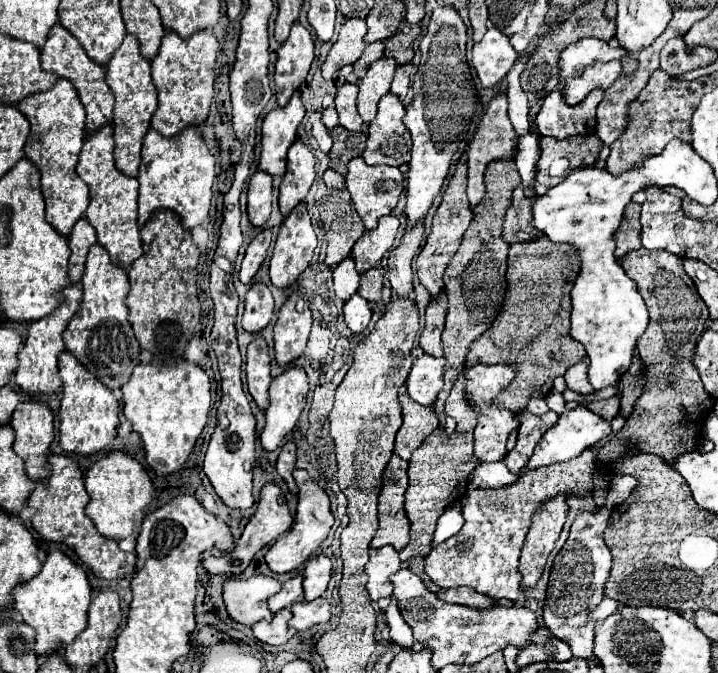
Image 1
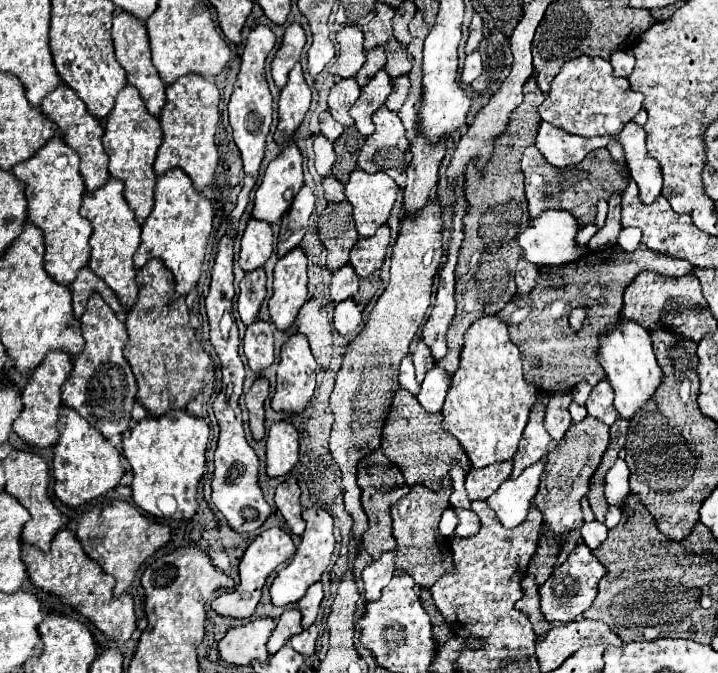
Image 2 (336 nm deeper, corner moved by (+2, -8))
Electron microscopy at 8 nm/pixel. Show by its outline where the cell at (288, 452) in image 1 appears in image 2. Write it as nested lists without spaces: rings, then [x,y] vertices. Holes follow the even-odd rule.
[[[291,474],[277,486],[277,492],[275,492],[275,504],[293,534],[301,534],[305,530],[305,522],[301,518],[299,494],[301,494],[299,484],[297,484],[295,476],[291,476]]]

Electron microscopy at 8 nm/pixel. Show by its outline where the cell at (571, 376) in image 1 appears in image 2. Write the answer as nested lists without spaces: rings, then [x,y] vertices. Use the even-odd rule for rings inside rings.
[[[601,380],[589,394],[587,398],[587,404],[585,404],[589,416],[593,418],[599,418],[601,422],[605,424],[613,424],[617,420],[617,410],[613,406],[613,388],[607,380]]]

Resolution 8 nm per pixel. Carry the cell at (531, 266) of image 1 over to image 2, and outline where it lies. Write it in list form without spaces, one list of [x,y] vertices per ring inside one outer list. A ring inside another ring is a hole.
[[[615,244],[615,248],[607,248],[603,252],[589,252],[581,260],[571,262],[571,264],[563,264],[559,268],[563,268],[563,276],[567,276],[567,284],[563,288],[547,288],[543,284],[543,274],[539,274],[537,284],[531,290],[531,296],[515,294],[507,302],[507,306],[497,314],[503,322],[507,322],[509,336],[511,336],[513,344],[521,350],[525,380],[531,386],[535,386],[539,392],[549,392],[549,394],[571,392],[571,388],[575,388],[579,382],[587,382],[587,384],[595,386],[599,380],[605,378],[603,368],[597,366],[597,354],[595,352],[597,352],[599,344],[593,340],[619,320],[619,312],[621,312],[621,304],[623,304],[623,292],[639,272],[649,270],[649,272],[677,278],[677,276],[685,276],[693,270],[693,266],[687,260],[677,260],[671,256],[663,256],[659,252],[651,252],[645,244],[639,244],[639,248],[635,252],[625,252],[619,244]],[[575,308],[587,310],[587,318],[583,320],[583,328],[577,332],[569,326],[569,314]]]

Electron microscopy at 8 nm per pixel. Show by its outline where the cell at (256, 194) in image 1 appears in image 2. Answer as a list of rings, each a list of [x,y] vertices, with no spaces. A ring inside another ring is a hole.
[[[251,218],[247,222],[247,228],[241,238],[241,254],[239,254],[239,266],[249,272],[255,268],[261,268],[267,258],[273,252],[273,232],[271,224]]]

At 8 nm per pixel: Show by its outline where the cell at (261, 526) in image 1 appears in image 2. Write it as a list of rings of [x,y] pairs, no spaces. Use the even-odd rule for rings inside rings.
[[[273,526],[269,530],[265,530],[263,534],[259,534],[245,550],[243,558],[241,558],[241,564],[239,564],[239,576],[241,576],[241,582],[239,586],[233,590],[233,592],[221,592],[213,602],[211,602],[211,608],[221,614],[221,616],[233,616],[233,618],[247,618],[255,612],[255,606],[261,598],[261,588],[267,580],[267,576],[279,566],[283,564],[287,558],[291,558],[295,554],[295,544],[291,540],[291,536],[281,530],[279,526]]]

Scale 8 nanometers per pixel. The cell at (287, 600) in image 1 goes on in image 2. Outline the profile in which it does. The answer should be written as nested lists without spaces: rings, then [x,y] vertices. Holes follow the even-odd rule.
[[[289,608],[285,610],[279,620],[277,620],[277,626],[275,630],[271,632],[271,640],[267,640],[267,650],[269,654],[275,654],[283,644],[289,642],[289,638],[293,634],[299,634],[303,630],[301,626],[301,612],[297,608]]]

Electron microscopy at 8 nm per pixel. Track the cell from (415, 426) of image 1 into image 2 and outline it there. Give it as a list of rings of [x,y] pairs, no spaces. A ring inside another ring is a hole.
[[[399,388],[395,392],[391,412],[387,416],[383,436],[381,436],[381,450],[391,462],[395,462],[399,466],[399,470],[403,472],[405,482],[409,486],[421,482],[431,490],[439,490],[441,478],[447,476],[453,462],[459,462],[465,468],[465,472],[469,472],[467,454],[463,452],[463,448],[455,440],[455,436],[449,436],[447,430],[443,430],[441,418],[443,418],[441,412],[431,414],[423,406],[419,406],[417,398],[411,392],[407,392],[403,388]]]

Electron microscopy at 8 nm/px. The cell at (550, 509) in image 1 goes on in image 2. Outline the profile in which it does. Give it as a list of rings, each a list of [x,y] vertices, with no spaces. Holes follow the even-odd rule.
[[[587,416],[579,424],[571,424],[561,442],[547,454],[547,466],[541,474],[539,492],[535,494],[535,506],[543,514],[543,530],[551,530],[555,540],[565,540],[571,530],[581,526],[581,498],[589,490],[589,480],[597,470],[601,456],[609,444],[609,426],[597,418]]]

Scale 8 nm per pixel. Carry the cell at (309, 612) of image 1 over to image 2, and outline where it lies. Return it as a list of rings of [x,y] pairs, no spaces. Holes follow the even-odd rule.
[[[313,624],[311,628],[303,630],[301,634],[291,636],[289,644],[291,644],[297,652],[301,652],[301,654],[305,654],[305,656],[311,656],[311,654],[315,652],[315,640],[317,640],[317,626]]]

